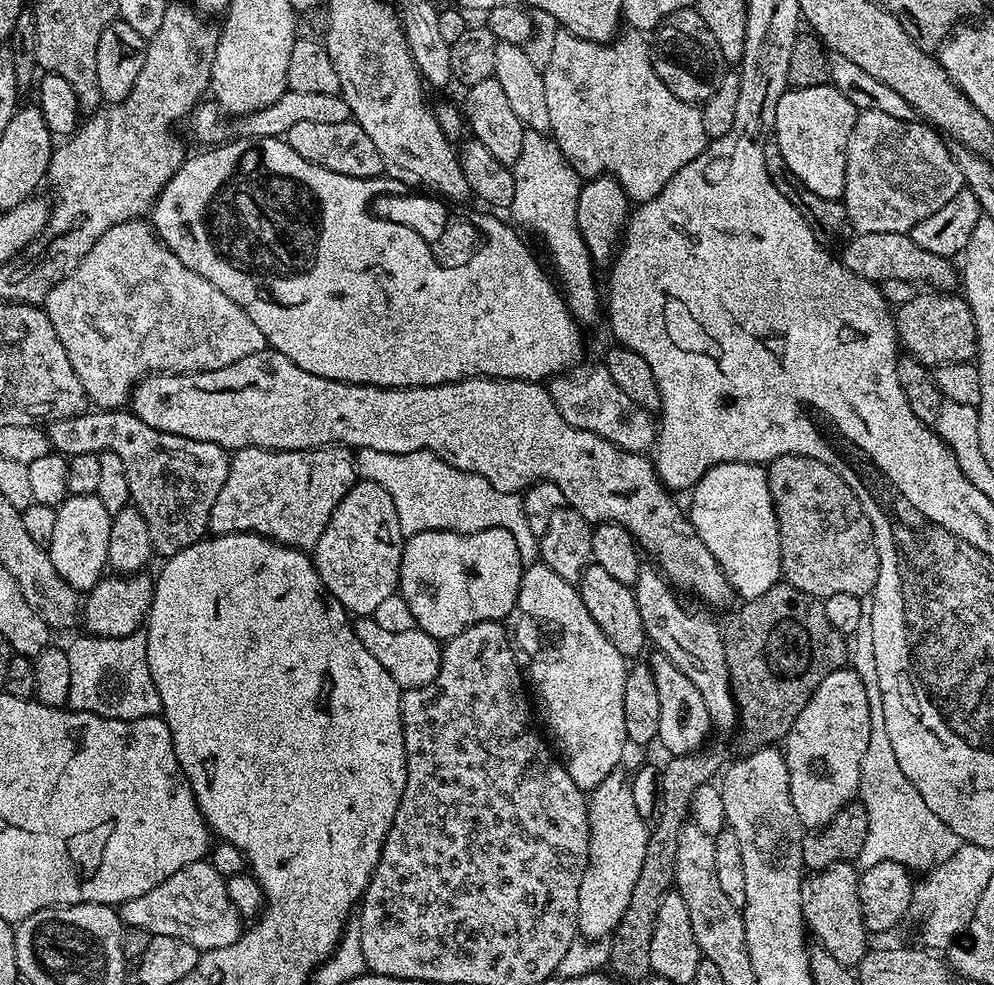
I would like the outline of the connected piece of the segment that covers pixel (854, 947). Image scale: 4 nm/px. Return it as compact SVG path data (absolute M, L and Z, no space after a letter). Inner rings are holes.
M838 860L811 874L805 875L800 884L800 905L807 929L817 936L819 947L828 951L838 962L849 966L859 965L869 951L863 914L858 902L858 872L847 860Z

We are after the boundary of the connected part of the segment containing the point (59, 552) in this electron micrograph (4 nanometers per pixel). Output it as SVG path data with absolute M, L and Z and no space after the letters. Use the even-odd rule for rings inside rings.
M69 495L57 507L54 533L47 553L67 584L79 592L90 591L103 577L108 563L112 517L97 496Z

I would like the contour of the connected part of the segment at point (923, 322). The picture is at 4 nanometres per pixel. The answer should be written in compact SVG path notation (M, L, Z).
M921 291L910 302L899 305L894 312L896 318L896 335L899 343L904 344L907 353L917 356L922 363L929 366L972 362L977 359L978 347L976 323L963 295L951 296L948 292Z

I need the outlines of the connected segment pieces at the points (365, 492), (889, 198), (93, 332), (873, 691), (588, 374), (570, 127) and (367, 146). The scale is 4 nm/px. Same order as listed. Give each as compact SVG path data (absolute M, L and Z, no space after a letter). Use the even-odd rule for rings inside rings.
M360 478L352 489L338 502L326 530L322 530L322 538L318 538L314 549L314 563L324 583L324 591L328 592L349 614L356 618L367 617L385 598L397 595L400 586L400 563L404 553L406 537L398 522L398 510L394 510L394 502L378 482Z
M860 112L857 115L846 150L846 180L842 197L848 224L856 227L857 233L911 233L922 218L930 218L934 210L942 210L942 206L946 206L946 202L965 187L964 175L960 173L949 147L935 140L923 126L923 123L890 118L890 114L881 112ZM896 154L898 160L910 164L914 174L896 174Z
M135 219L106 230L94 242L90 254L50 290L42 305L66 350L66 358L70 358L70 366L74 366L74 374L78 374L78 382L82 382L84 393L100 410L119 409L133 385L147 374L209 372L268 348L268 339L250 322L242 306L226 298L204 276L182 266L145 228Z
M871 595L860 597L860 601L862 619L854 633L853 640L856 641L853 644L851 641L850 644L850 664L862 678L862 686L866 686L866 698L870 702L870 743L866 745L860 771L858 800L866 806L868 833L858 857L858 864L861 869L870 869L875 866L872 856L876 856L876 852L884 856L884 852L892 852L892 848L900 848L900 844L916 844L916 840L920 840L920 844L924 844L924 840L928 840L928 844L936 844L928 860L944 863L955 855L962 841L954 830L944 832L944 828L940 828L940 823L933 819L932 808L922 802L922 794L914 790L910 778L902 774L900 760L894 758L894 746L890 746L890 734L886 734L886 710L882 710L882 686L878 686L878 666L874 662L874 602Z
M602 362L596 364L576 364L573 368L565 367L559 374L547 381L548 393L557 410L570 426L593 432L608 440L623 452L644 454L657 443L658 424L649 409L638 406L610 378L610 370Z
M563 30L557 31L557 33L557 36L552 40L552 49L548 52L548 61L542 64L546 103L550 112L550 136L554 141L555 147L559 149L564 159L567 160L568 165L581 178L591 178L604 173L612 173L624 185L625 191L633 201L653 200L664 189L666 182L670 182L670 178L674 178L674 174L678 174L678 170L682 170L682 166L686 166L686 162L694 162L694 158L698 158L698 154L702 154L702 150L708 147L710 141L706 130L702 126L700 108L695 104L682 102L682 98L674 98L674 94L670 94L670 90L666 90L662 78L658 78L658 74L652 69L651 63L647 59L635 60L632 56L618 56L606 49L608 47L595 40L583 40L572 32Z
M350 119L346 122L298 122L286 133L288 144L306 162L332 170L334 174L352 176L354 179L375 180L385 171L386 165L378 146L374 146L370 134Z

